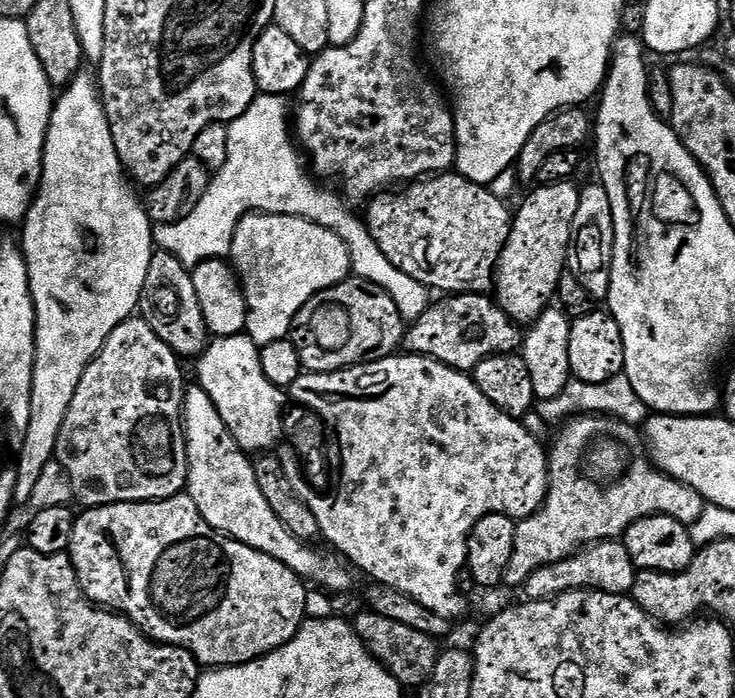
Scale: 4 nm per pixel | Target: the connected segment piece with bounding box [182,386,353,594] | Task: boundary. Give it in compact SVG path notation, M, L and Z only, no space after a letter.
M192 386L185 391L182 423L188 455L186 494L194 506L198 506L202 518L206 518L210 527L282 562L295 576L305 582L313 580L312 584L317 589L328 594L344 592L351 586L353 573L335 555L319 556L312 546L290 534L290 530L278 522L274 510L270 510L266 498L262 498L262 490L258 490L249 453L241 452L206 390Z

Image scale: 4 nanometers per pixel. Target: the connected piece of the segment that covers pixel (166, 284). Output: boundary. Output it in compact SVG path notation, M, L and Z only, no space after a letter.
M153 251L150 266L146 270L146 282L142 282L138 316L180 358L199 357L210 338L208 327L202 318L202 306L198 306L198 294L194 294L189 265L169 252Z

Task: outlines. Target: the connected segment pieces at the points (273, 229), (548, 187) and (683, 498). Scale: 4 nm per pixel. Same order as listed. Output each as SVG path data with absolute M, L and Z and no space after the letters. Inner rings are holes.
M256 210L240 218L232 235L230 263L236 269L236 277L240 280L248 307L244 313L246 335L261 346L285 339L291 333L294 318L305 302L314 294L349 279L352 267L348 248L338 234L301 216L283 216L267 210Z
M572 180L540 184L531 189L533 192L525 198L524 205L515 209L508 241L496 264L494 299L517 325L531 324L557 295L559 279L568 263L574 214L578 214L580 188L574 185Z
M581 414L573 424L566 425L565 428L557 434L556 441L553 442L552 448L550 444L546 452L548 456L548 493L544 499L544 504L541 505L532 516L525 516L517 523L516 533L514 534L514 548L510 554L510 560L506 562L506 568L504 570L503 583L505 585L516 584L516 586L522 586L526 582L526 578L528 578L534 570L543 566L543 564L553 564L559 560L564 560L566 557L572 556L577 550L589 544L599 544L602 540L614 540L623 537L624 531L626 531L628 527L647 516L669 516L678 522L690 526L704 513L706 501L702 494L698 494L698 490L694 490L690 486L686 486L682 481L676 480L672 476L667 476L665 472L661 472L647 455L631 456L631 454L628 453L632 448L632 443L636 440L636 436L638 440L637 429L631 424L606 416L590 416L587 414Z

